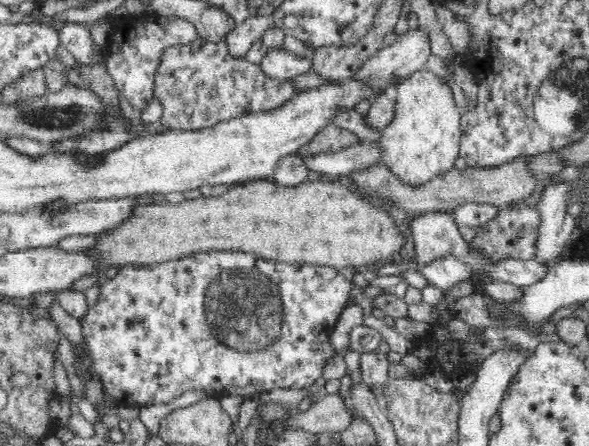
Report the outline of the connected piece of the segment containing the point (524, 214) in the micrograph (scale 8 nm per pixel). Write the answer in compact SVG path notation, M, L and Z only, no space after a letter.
M526 199L512 200L511 202L497 206L496 213L480 226L474 239L467 241L468 250L476 252L481 259L487 259L491 263L500 263L508 259L528 261L538 256L538 239L540 239L540 225L542 216L537 204L532 207L526 203Z

